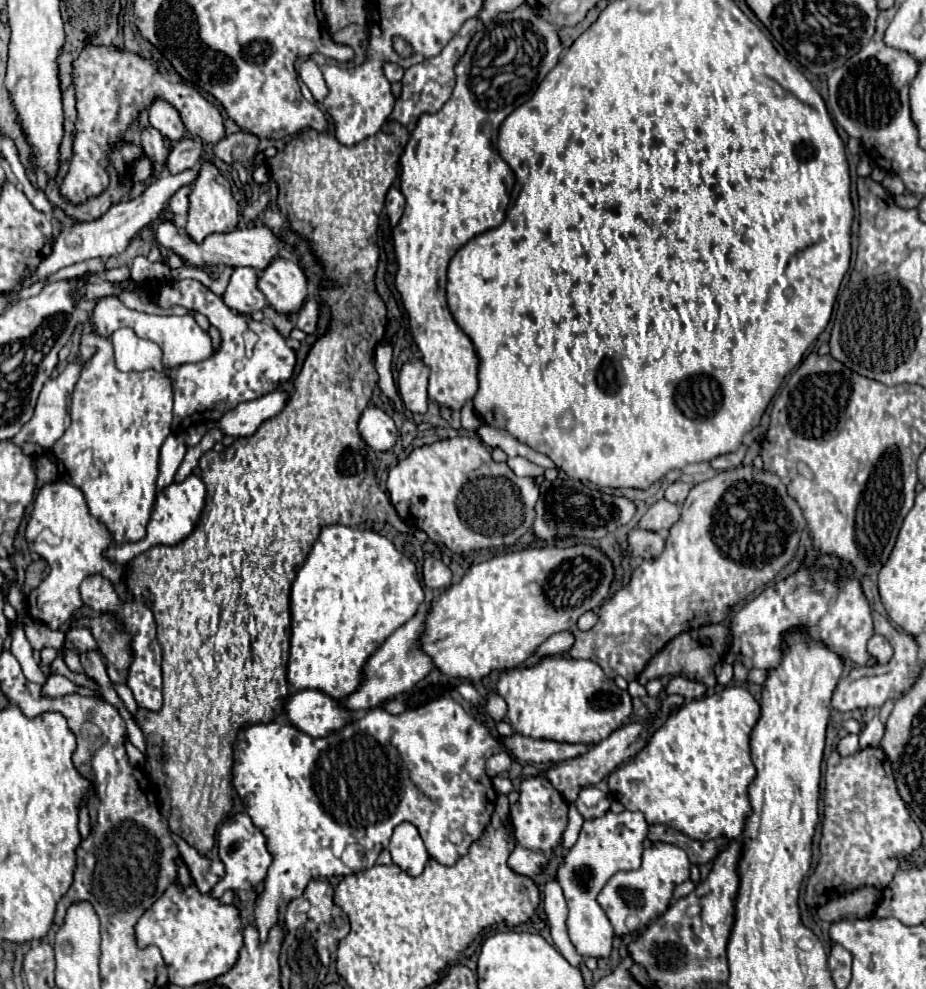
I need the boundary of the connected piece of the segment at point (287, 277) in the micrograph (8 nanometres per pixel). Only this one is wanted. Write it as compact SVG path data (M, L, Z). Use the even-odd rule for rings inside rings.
M276 258L268 270L260 274L258 282L268 304L278 314L298 314L308 298L308 284L302 268L290 260Z

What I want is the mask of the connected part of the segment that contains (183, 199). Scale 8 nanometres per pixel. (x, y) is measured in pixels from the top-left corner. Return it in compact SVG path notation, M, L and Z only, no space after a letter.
M182 186L172 198L170 198L170 210L172 210L172 214L186 214L188 212L188 206L190 206L190 202L188 202L188 196L190 196L190 192L192 192L192 188L190 186Z

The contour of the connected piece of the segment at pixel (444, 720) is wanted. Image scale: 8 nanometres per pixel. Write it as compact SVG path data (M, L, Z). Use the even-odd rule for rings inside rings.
M450 696L436 698L398 716L388 714L384 708L372 708L364 718L354 720L346 728L324 738L312 738L294 726L278 722L252 724L244 728L234 742L232 784L246 804L246 812L254 826L268 838L268 850L274 856L264 880L264 892L256 900L254 922L258 926L260 940L266 942L270 928L278 922L280 900L290 902L292 898L298 898L314 878L354 874L356 870L342 860L346 846L360 846L362 868L372 868L378 854L388 846L392 830L402 822L412 822L418 828L426 850L434 860L444 866L456 864L490 822L496 792L486 774L486 760L500 750L500 742L488 732L488 728ZM454 828L464 836L460 844L452 844L448 838Z

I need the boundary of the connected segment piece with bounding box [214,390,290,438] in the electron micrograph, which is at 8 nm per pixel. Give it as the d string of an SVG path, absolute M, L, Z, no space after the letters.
M274 390L262 398L236 406L236 410L224 414L224 418L214 422L214 426L218 426L228 436L248 438L264 420L278 416L284 410L288 398L290 394L286 390Z

